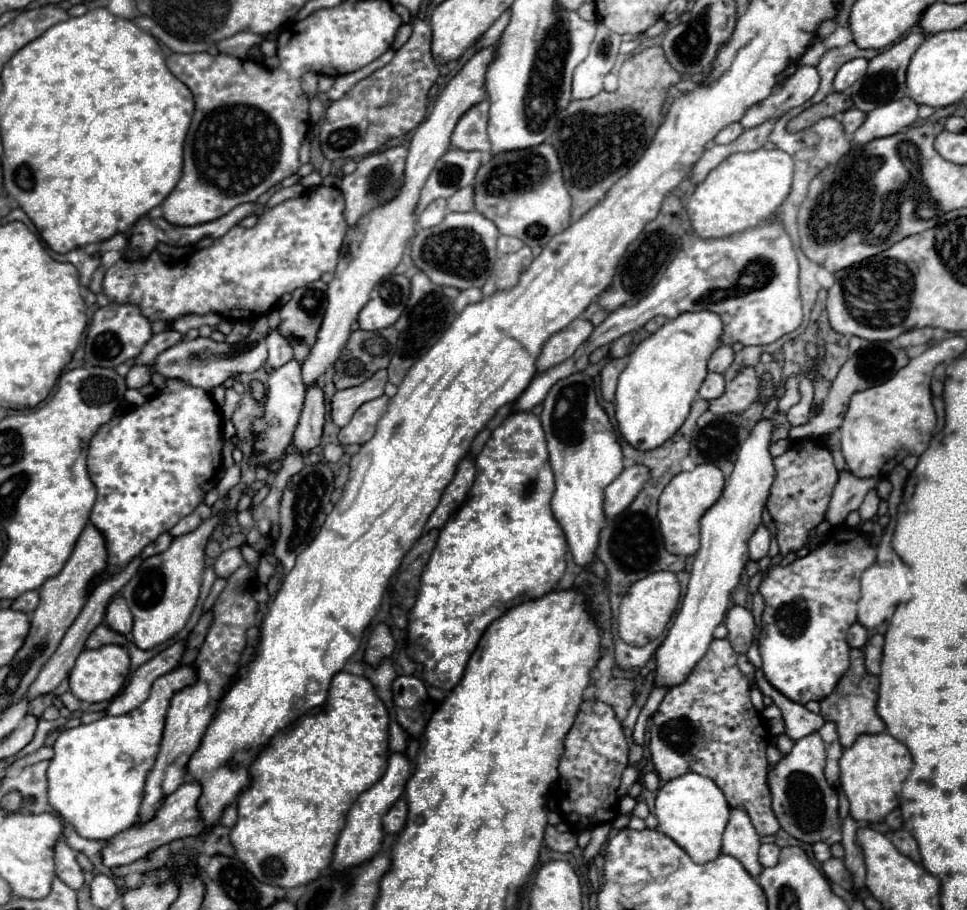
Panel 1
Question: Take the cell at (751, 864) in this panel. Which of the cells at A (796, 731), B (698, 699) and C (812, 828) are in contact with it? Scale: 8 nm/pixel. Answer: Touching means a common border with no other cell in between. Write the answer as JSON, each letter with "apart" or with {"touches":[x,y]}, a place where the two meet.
{"A":"apart","B":{"touches":[749,818]},"C":"apart"}

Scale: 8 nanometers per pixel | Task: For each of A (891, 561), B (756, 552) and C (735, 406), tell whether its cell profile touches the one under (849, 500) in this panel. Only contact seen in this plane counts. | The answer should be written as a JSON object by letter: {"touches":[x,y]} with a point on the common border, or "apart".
{"A":"apart","B":"apart","C":"apart"}

